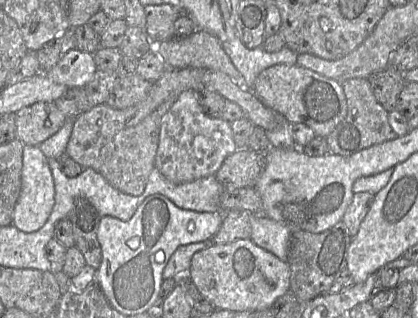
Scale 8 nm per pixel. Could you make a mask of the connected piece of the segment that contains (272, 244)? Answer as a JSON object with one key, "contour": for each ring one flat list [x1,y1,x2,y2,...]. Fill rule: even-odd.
{"contour":[[251,214,250,239,259,247,288,262,291,230,264,214]]}

